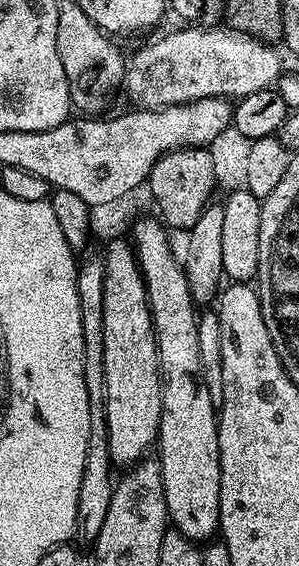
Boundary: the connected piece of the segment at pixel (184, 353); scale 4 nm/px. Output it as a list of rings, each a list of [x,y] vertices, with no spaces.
[[[157,218],[154,219],[142,219],[133,224],[132,246],[146,282],[158,346],[158,370],[162,373],[164,410],[160,413],[156,458],[162,466],[166,513],[173,530],[186,539],[210,541],[220,531],[219,412],[204,381],[198,336],[199,312],[190,292],[185,266],[179,256],[178,259],[174,256],[166,240],[167,228]]]

